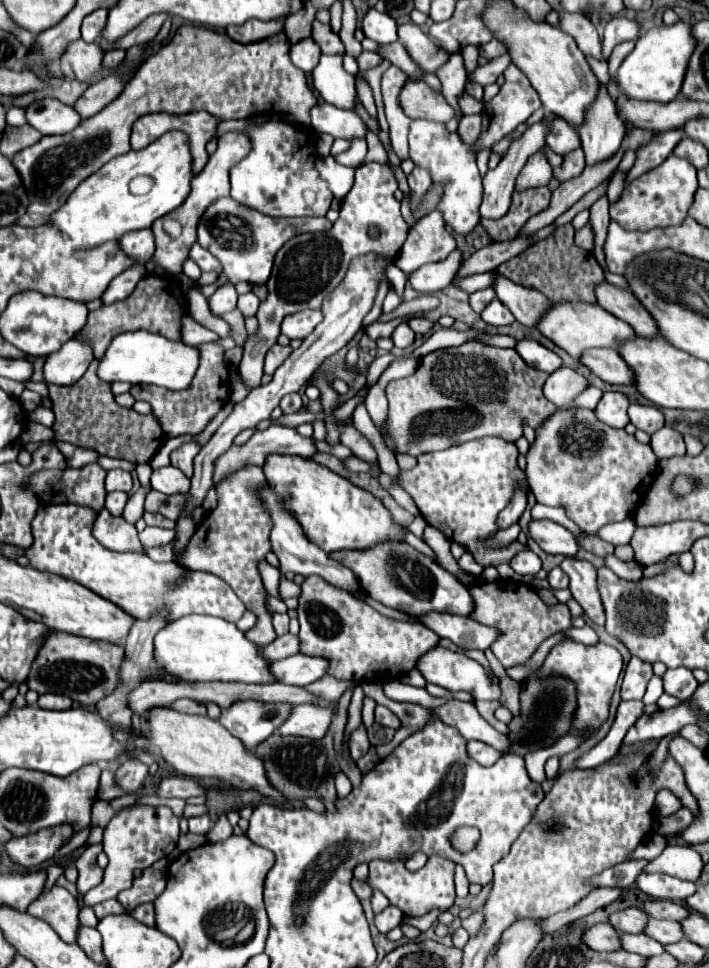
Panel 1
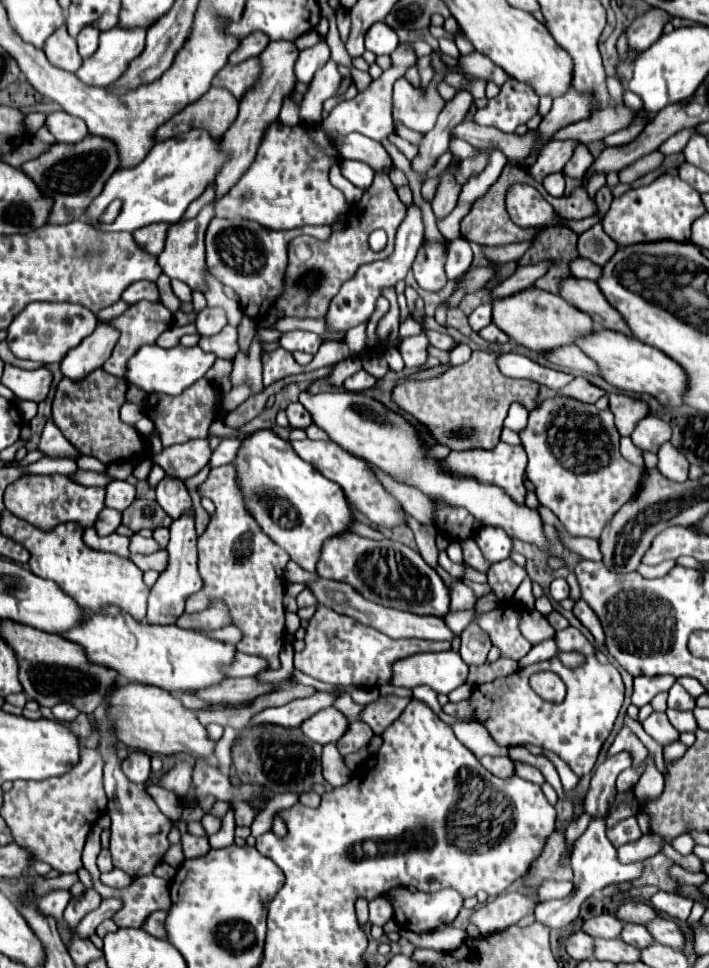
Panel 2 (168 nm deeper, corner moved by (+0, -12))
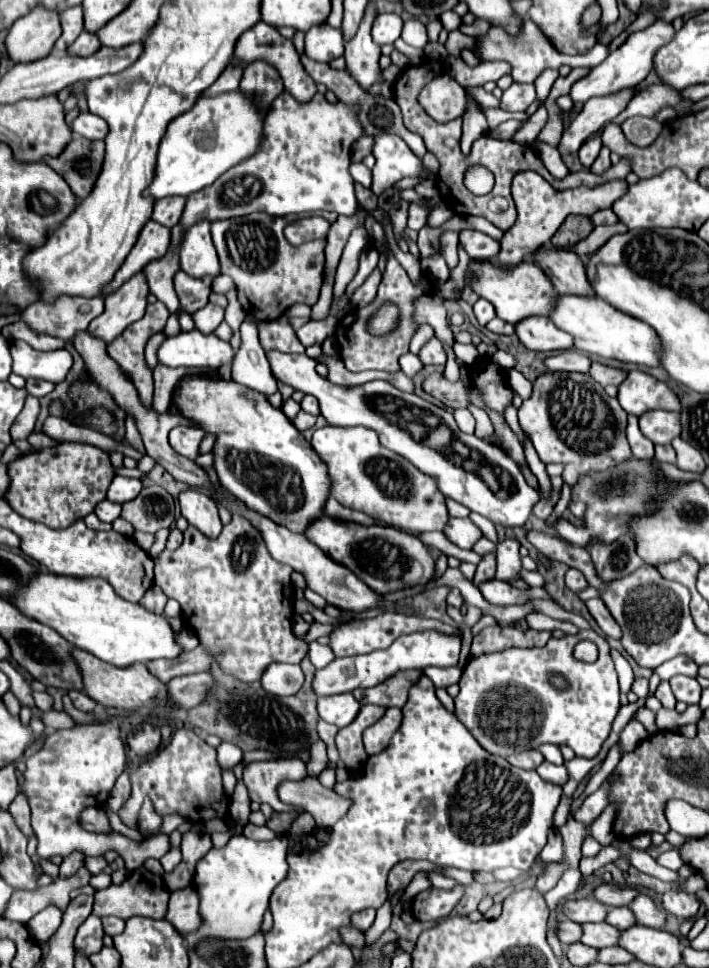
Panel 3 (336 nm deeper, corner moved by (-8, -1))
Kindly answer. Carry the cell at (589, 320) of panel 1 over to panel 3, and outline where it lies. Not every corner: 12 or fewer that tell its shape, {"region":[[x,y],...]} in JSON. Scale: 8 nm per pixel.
{"region":[[471,260],[465,284],[515,324],[547,316],[557,292],[529,260]]}

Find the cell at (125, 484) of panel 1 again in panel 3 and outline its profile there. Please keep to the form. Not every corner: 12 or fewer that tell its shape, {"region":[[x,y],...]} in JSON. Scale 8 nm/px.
{"region":[[115,476],[107,500],[125,504],[141,492],[141,480]]}

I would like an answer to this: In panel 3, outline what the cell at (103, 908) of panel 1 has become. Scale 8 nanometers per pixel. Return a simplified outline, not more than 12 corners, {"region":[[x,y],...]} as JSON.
{"region":[[115,916],[103,918],[103,930],[117,936],[125,928],[125,920]]}

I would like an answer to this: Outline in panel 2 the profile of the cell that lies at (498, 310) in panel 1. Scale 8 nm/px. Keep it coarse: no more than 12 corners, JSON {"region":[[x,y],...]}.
{"region":[[495,323],[481,329],[481,335],[489,343],[507,343],[509,335]]}

